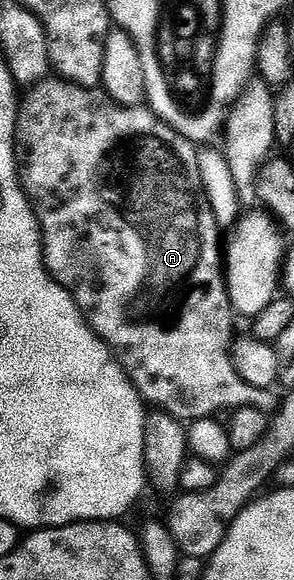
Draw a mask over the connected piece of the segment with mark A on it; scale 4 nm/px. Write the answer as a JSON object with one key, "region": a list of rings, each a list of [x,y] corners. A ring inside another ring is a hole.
{"region":[[[50,75],[45,80],[37,82],[26,93],[29,94],[26,97],[24,94],[20,98],[17,111],[17,135],[20,150],[23,152],[23,164],[20,166],[19,176],[22,185],[25,186],[25,195],[29,199],[29,204],[33,206],[33,214],[37,217],[37,224],[41,227],[41,244],[45,251],[45,266],[49,268],[49,274],[76,299],[77,306],[84,313],[85,320],[89,322],[89,326],[94,333],[110,349],[116,351],[115,356],[120,361],[121,368],[125,370],[138,393],[141,394],[146,402],[155,403],[153,404],[154,406],[164,410],[166,413],[170,413],[171,416],[177,417],[178,420],[184,423],[216,418],[221,415],[217,413],[223,412],[224,409],[232,411],[234,409],[251,408],[263,411],[266,415],[272,414],[278,408],[276,392],[273,389],[251,387],[251,383],[247,383],[242,379],[233,366],[231,344],[235,337],[235,333],[232,333],[235,310],[231,302],[229,302],[227,273],[223,268],[223,233],[218,228],[215,215],[212,213],[211,203],[208,202],[204,187],[201,185],[199,163],[197,162],[198,146],[174,131],[170,125],[166,125],[160,117],[153,114],[152,109],[140,105],[121,105],[115,99],[111,99],[111,95],[101,87],[88,89],[82,85],[75,84],[73,81],[66,81],[60,75]],[[53,129],[71,129],[71,131],[75,129],[73,131],[75,135],[81,133],[81,135],[85,135],[83,141],[91,141],[93,143],[93,147],[91,147],[93,149],[93,159],[95,159],[93,169],[97,169],[95,173],[99,173],[99,179],[101,179],[101,173],[107,175],[107,173],[111,173],[109,169],[117,169],[117,165],[107,165],[109,163],[109,155],[113,151],[117,151],[119,155],[129,155],[131,149],[125,149],[125,147],[133,147],[133,155],[135,157],[143,155],[143,163],[137,161],[137,159],[133,159],[133,163],[131,163],[133,169],[135,169],[135,179],[121,181],[121,201],[63,201],[61,189],[59,187],[55,189],[55,183],[49,183],[51,177],[47,177],[47,175],[51,175],[51,173],[49,173],[49,165],[45,163],[45,151],[35,157],[37,145],[45,143],[45,141],[39,141],[39,139],[45,139],[47,131],[53,137],[53,133],[55,133]]]}

